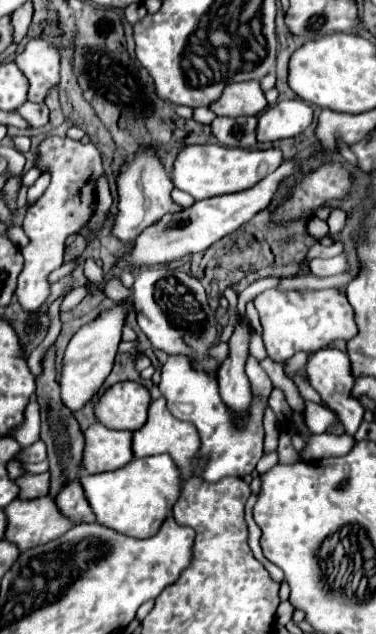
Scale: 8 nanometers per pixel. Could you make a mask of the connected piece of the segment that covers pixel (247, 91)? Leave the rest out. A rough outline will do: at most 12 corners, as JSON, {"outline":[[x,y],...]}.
{"outline":[[259,80],[227,84],[217,116],[257,116],[267,106]]}

